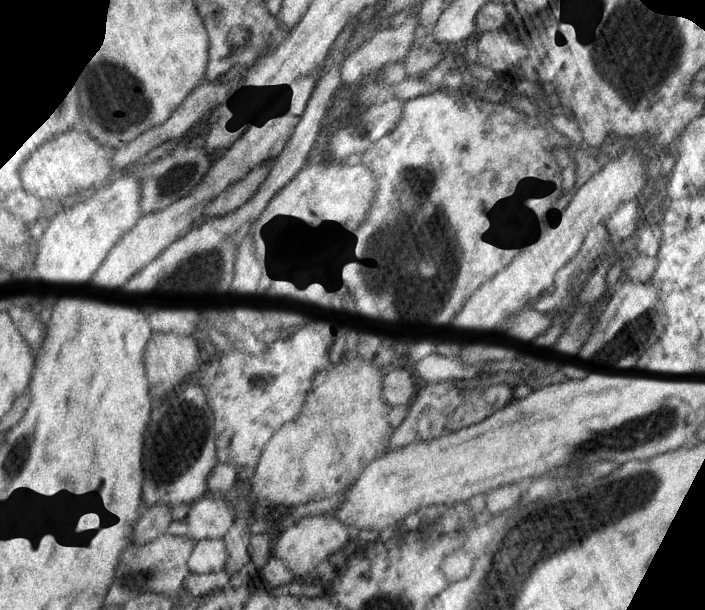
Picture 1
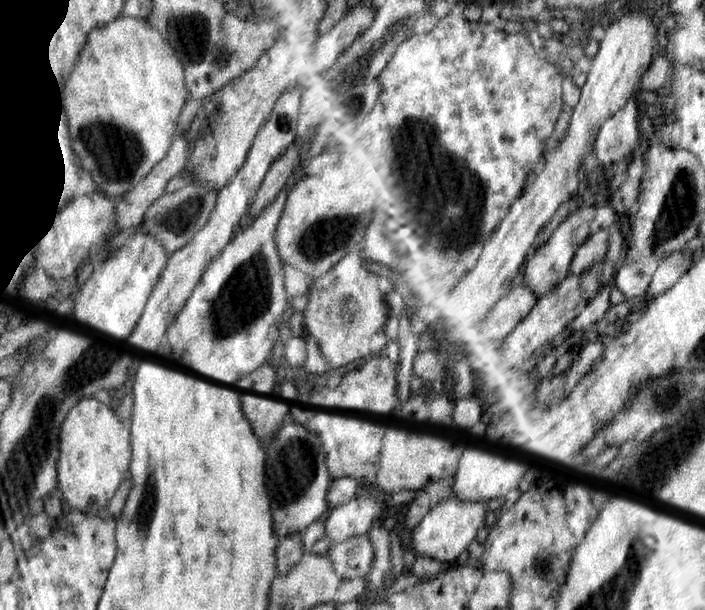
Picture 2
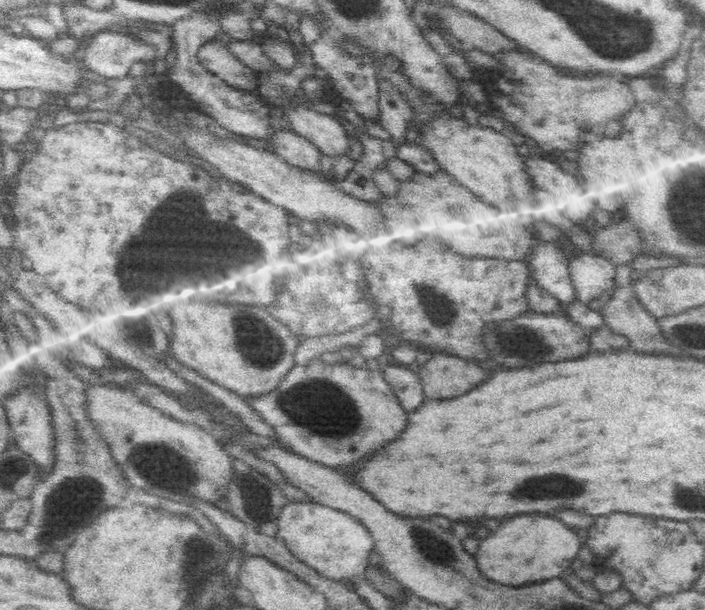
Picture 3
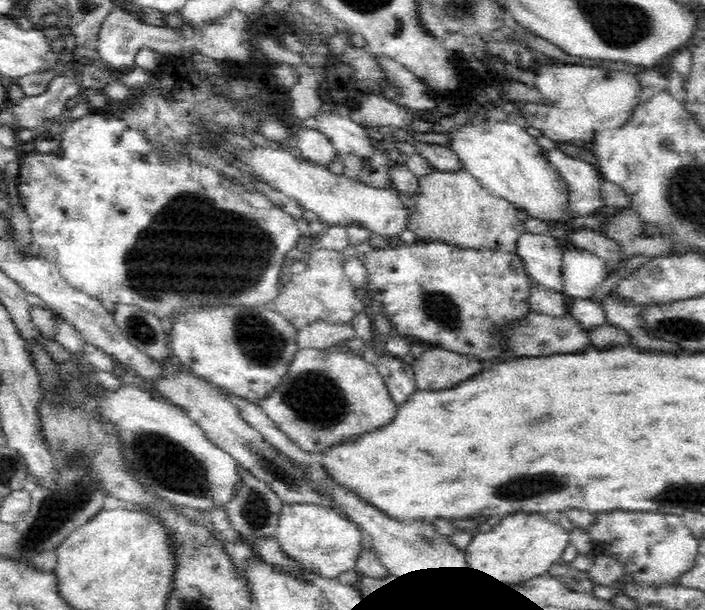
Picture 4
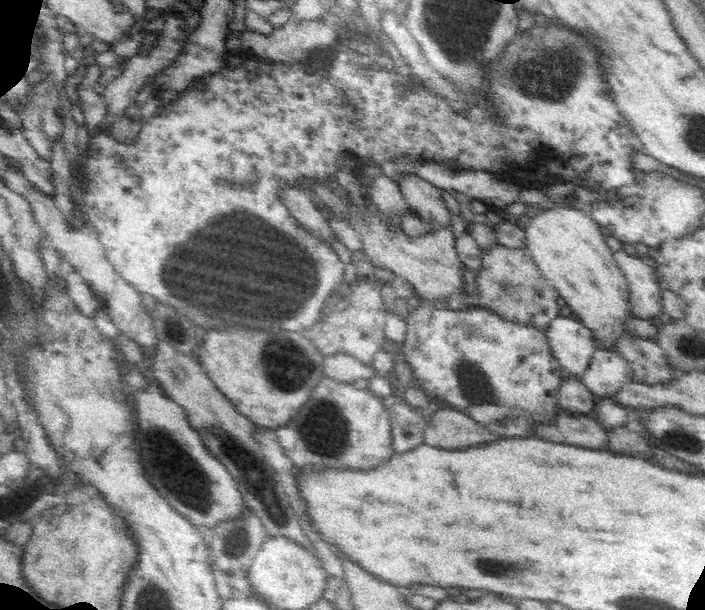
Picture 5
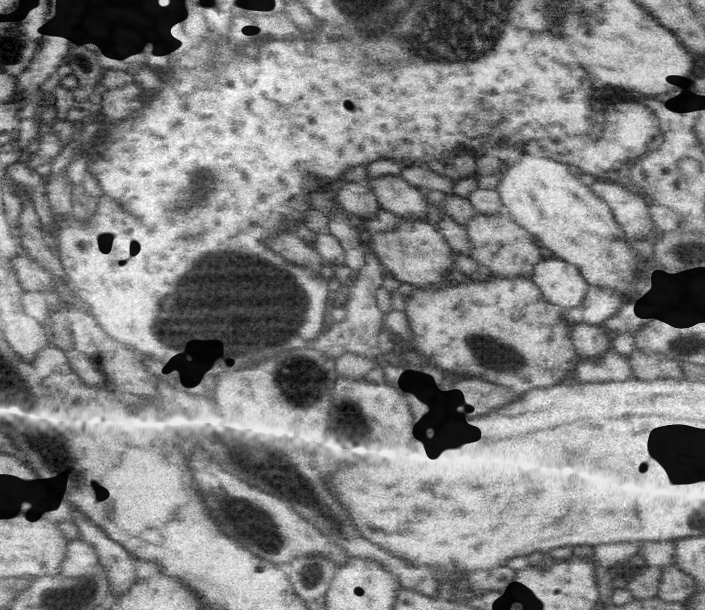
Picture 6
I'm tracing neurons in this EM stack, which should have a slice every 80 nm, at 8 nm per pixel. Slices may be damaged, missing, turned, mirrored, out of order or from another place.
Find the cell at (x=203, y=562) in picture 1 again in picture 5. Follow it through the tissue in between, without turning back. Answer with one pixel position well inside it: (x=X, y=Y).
(x=606, y=372)

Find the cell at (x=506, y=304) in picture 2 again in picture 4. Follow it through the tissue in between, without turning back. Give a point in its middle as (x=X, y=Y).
(x=315, y=148)

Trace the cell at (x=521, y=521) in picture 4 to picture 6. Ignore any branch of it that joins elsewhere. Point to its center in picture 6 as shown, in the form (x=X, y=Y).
(x=570, y=590)

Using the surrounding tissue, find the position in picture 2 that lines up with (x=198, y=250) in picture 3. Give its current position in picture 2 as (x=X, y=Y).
(x=412, y=202)

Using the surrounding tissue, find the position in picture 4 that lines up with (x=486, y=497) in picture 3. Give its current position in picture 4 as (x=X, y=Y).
(x=482, y=490)

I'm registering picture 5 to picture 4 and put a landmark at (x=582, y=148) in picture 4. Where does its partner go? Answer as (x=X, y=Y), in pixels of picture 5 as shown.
(x=642, y=248)

